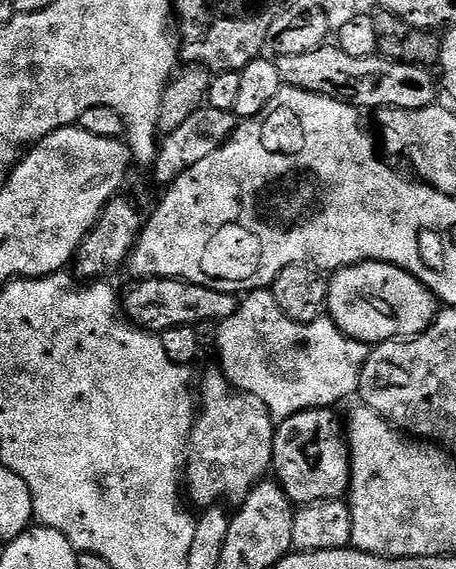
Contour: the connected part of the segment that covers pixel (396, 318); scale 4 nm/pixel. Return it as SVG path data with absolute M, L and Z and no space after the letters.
M356 262L336 271L327 285L327 314L348 338L376 344L416 338L432 324L439 303L408 270L386 262Z

